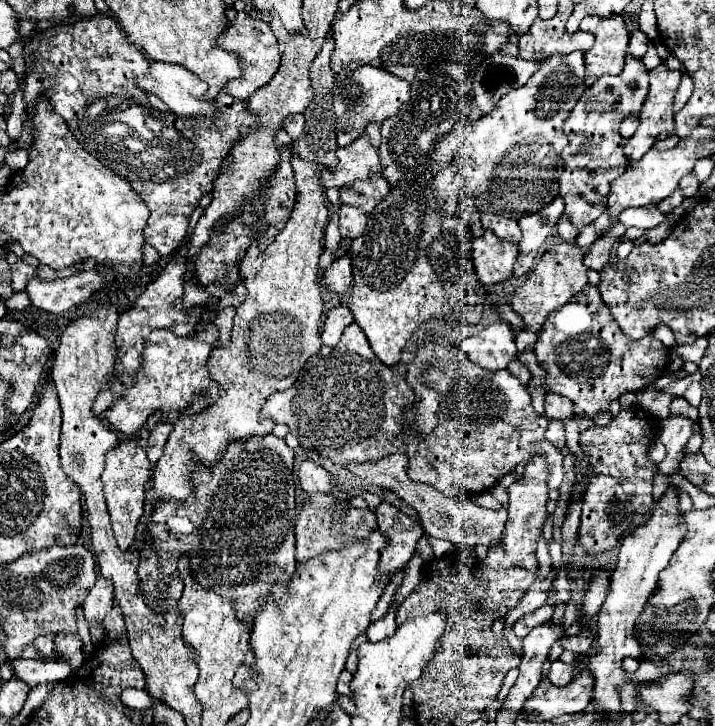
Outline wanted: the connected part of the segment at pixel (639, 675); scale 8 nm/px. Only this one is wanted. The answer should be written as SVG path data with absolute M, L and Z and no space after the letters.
M647 659L641 661L638 672L636 672L636 674L630 674L628 678L632 678L632 680L642 680L642 678L654 680L654 678L665 676L669 673L670 667L668 665L657 666L651 660Z

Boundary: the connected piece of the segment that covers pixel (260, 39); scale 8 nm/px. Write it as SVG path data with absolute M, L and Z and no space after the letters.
M238 12L238 16L230 22L226 34L220 38L218 42L224 50L228 52L236 52L242 56L244 62L244 78L240 80L232 80L226 84L226 92L232 94L238 100L248 100L260 86L268 84L272 80L272 76L276 74L278 66L280 66L280 54L278 54L278 42L268 26L266 20L262 18L252 18L246 12Z

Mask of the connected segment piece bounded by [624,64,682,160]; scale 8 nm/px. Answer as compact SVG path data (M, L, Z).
M660 64L656 66L654 70L650 70L650 88L648 88L648 96L646 96L646 102L642 104L642 110L640 110L640 126L634 134L634 138L630 138L624 146L624 154L628 160L638 160L642 158L656 142L660 136L674 136L674 118L672 118L672 100L674 100L674 94L678 90L678 84L680 84L680 78L682 74L676 72L676 70L670 70L666 64Z

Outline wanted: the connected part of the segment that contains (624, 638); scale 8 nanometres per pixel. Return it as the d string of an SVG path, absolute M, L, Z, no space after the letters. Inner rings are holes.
M668 492L656 502L654 514L622 540L618 566L612 572L610 590L598 614L598 628L596 628L598 654L588 658L586 662L586 668L594 674L594 700L592 700L594 704L620 706L620 684L628 676L622 670L620 662L626 656L636 656L636 640L632 638L632 628L638 616L642 614L648 596L656 588L658 572L668 566L684 534L686 534L686 526L682 522L682 516L678 514L678 496L674 492Z

